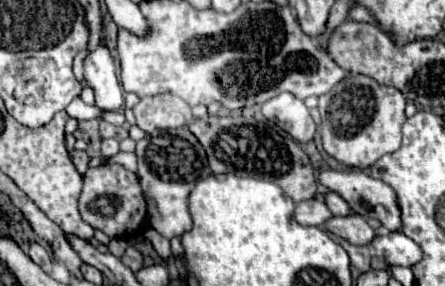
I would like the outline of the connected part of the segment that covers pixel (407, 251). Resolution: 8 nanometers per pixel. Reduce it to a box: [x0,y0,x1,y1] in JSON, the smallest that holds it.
[372,232,422,266]

